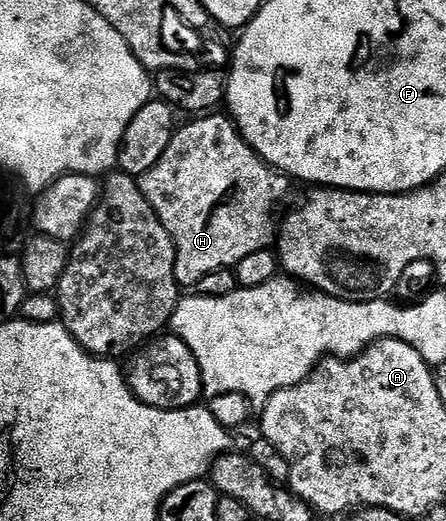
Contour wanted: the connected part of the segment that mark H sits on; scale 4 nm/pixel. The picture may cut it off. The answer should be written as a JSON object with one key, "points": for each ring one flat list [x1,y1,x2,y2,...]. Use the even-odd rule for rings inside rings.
{"points":[[212,112,207,116,193,117,191,120,188,120,185,126,183,123,176,133,172,135,166,152,162,152,162,160,158,160,158,164,154,164,154,168,150,168,150,172,141,174,138,178,146,200,150,200,150,208,154,208,158,220,162,220,162,228,166,228,166,232,170,232,170,240,176,249,176,279,180,281,181,287,184,288,188,288,188,286,195,287,202,280,202,276,210,276,210,272,232,270,239,262,246,260,246,256,251,256,254,252,271,247,278,233,276,205,287,196,288,185,290,185,288,175,272,169,268,163,259,158,250,148,248,141,236,129,236,123,232,121,231,117,225,116,223,113,221,114,220,112]]}

